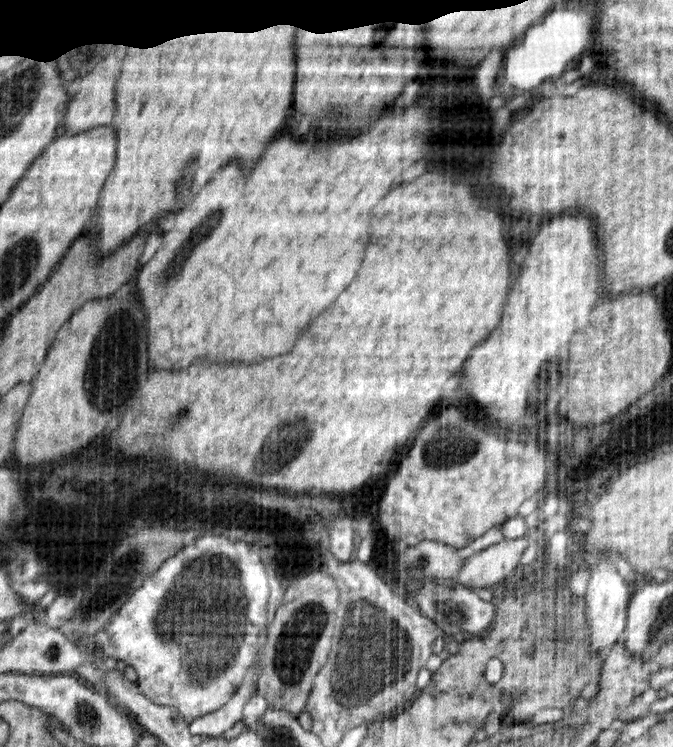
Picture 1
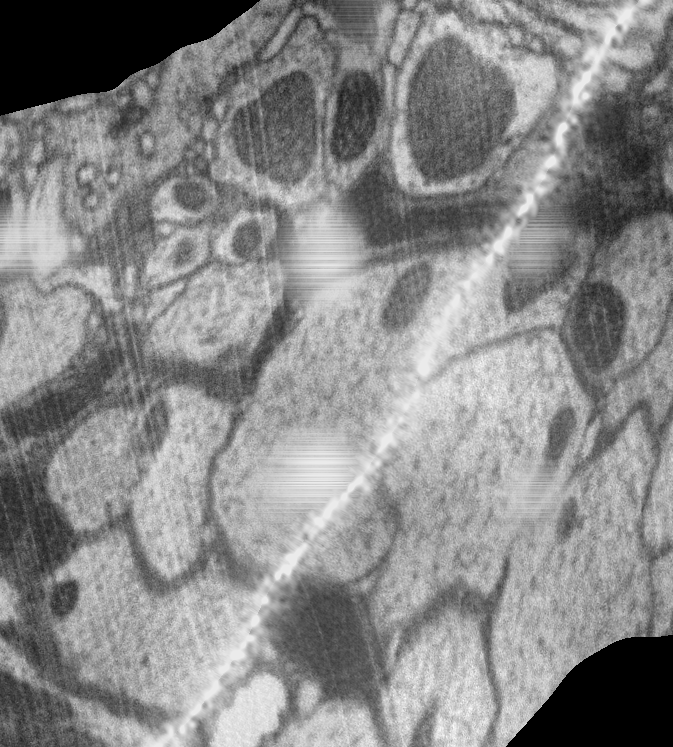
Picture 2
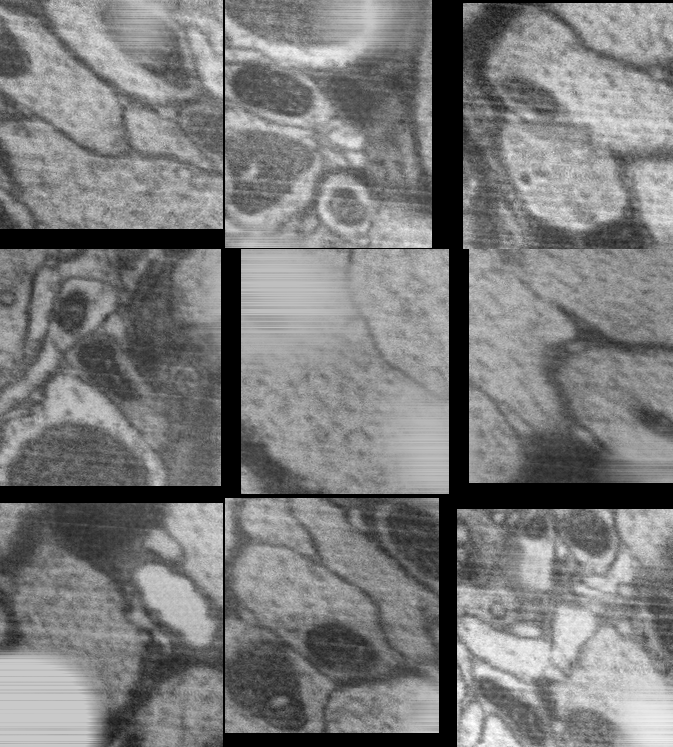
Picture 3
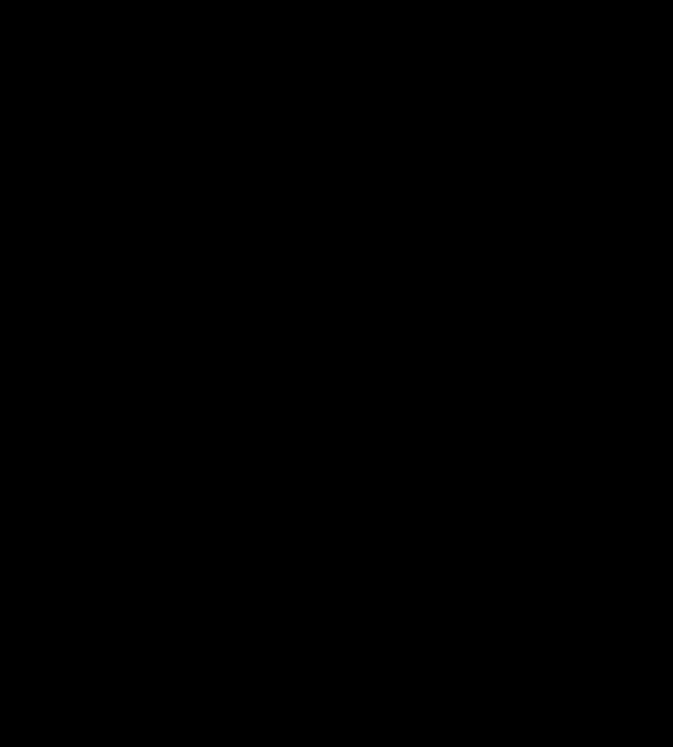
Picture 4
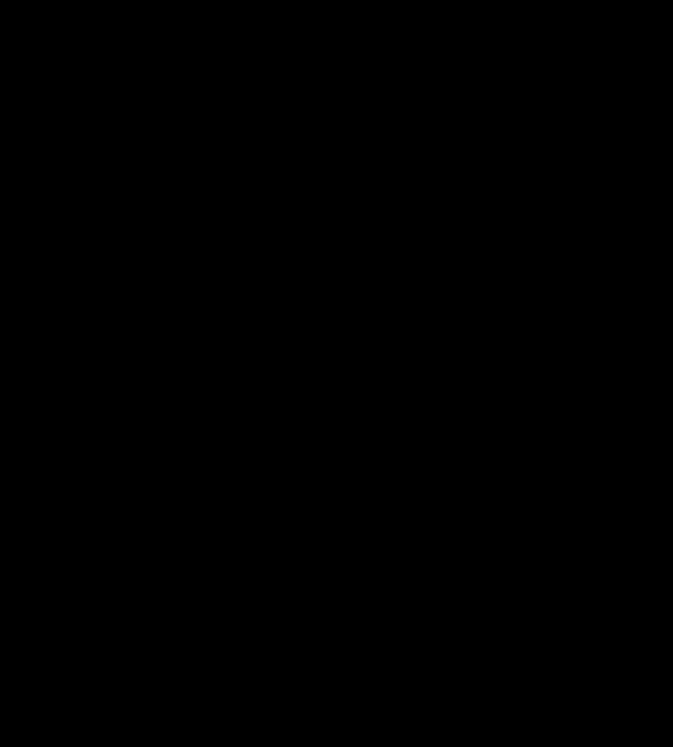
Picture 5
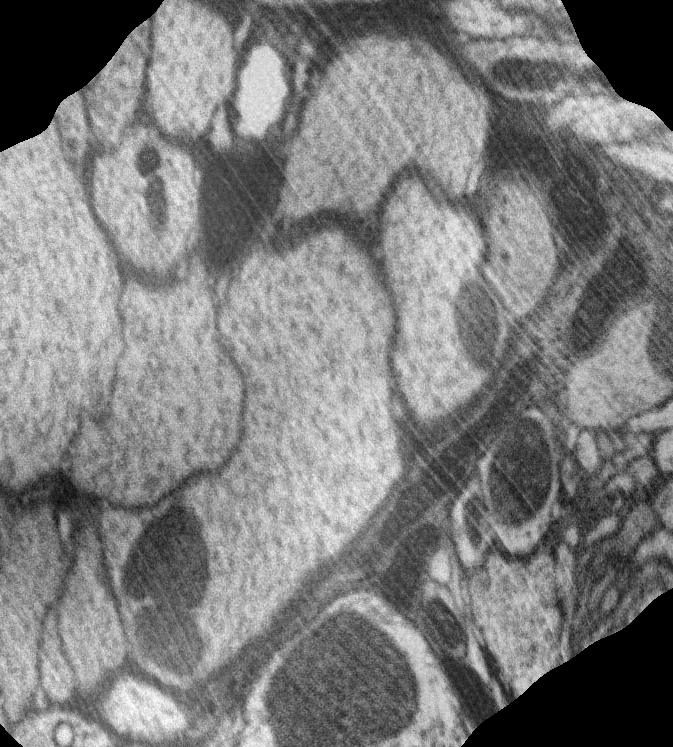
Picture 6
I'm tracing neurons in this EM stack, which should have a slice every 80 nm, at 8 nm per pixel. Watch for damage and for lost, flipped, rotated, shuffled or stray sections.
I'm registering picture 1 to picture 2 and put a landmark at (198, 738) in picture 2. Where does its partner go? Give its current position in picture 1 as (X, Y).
(585, 47)

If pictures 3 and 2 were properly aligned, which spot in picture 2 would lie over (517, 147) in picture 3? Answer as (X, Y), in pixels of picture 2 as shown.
(109, 418)

